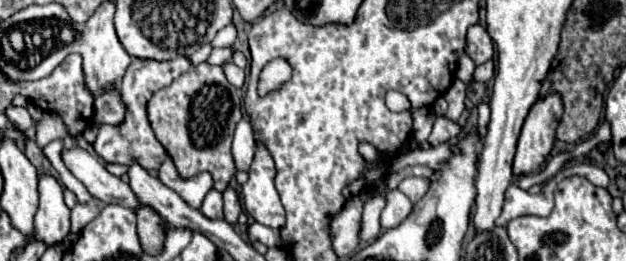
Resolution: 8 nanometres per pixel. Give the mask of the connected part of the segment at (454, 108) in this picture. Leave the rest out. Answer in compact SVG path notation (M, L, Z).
M456 78L456 80L452 82L452 86L450 86L450 90L444 94L444 98L448 100L448 112L446 112L446 116L448 116L450 120L458 120L460 114L464 112L464 108L466 108L466 106L464 106L466 84Z

